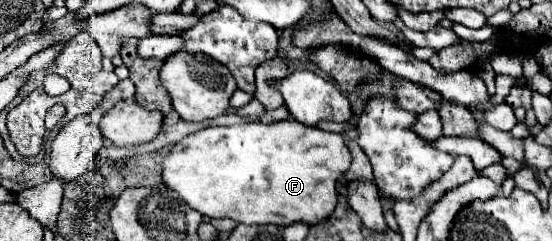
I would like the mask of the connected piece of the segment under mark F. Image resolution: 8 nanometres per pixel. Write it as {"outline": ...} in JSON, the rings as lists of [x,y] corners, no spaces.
{"outline":[[[294,119],[286,121],[252,121],[232,127],[206,127],[186,135],[176,143],[162,159],[162,181],[174,189],[190,209],[204,217],[232,219],[246,225],[290,225],[294,221],[306,221],[318,225],[330,217],[336,207],[336,181],[346,173],[350,165],[350,153],[340,133],[328,133],[318,127],[306,127]]]}

